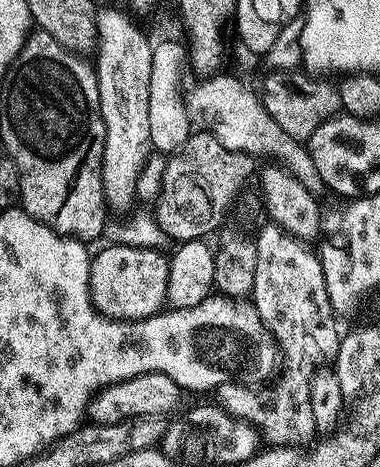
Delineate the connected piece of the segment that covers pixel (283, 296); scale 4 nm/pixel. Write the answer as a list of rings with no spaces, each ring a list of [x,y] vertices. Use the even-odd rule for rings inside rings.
[[[266,224],[266,227],[262,231],[257,231],[254,243],[256,244],[256,280],[254,281],[254,293],[252,295],[252,301],[254,304],[254,312],[259,323],[262,322],[266,325],[266,330],[268,333],[274,337],[274,342],[276,345],[282,349],[282,362],[286,367],[282,370],[282,375],[275,380],[271,386],[250,386],[254,384],[247,384],[245,381],[239,380],[236,382],[226,382],[224,385],[218,387],[216,391],[217,401],[220,403],[221,407],[227,411],[227,413],[236,416],[244,420],[245,422],[251,422],[255,427],[257,427],[259,433],[262,435],[263,439],[267,443],[271,442],[271,447],[274,448],[298,448],[301,442],[306,442],[310,437],[316,434],[314,428],[314,421],[312,420],[312,402],[310,400],[310,377],[314,374],[315,368],[319,367],[321,364],[326,364],[329,360],[337,359],[338,357],[338,343],[340,341],[340,329],[338,330],[339,319],[336,317],[334,309],[332,308],[330,301],[328,300],[328,290],[324,284],[324,272],[322,271],[322,261],[318,259],[315,247],[313,245],[307,244],[303,239],[297,238],[296,236],[289,234],[284,228],[280,226],[275,226],[273,224]]]

